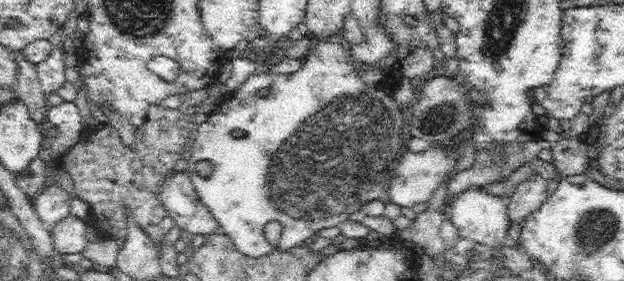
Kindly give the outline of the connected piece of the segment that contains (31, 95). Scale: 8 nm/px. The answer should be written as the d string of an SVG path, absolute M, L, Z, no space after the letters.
M17 55L16 60L20 64L20 75L18 75L18 81L16 81L20 94L16 96L26 102L31 118L41 128L47 122L46 115L49 108L46 91L41 88L40 80L33 66L34 63L26 61L19 55Z

